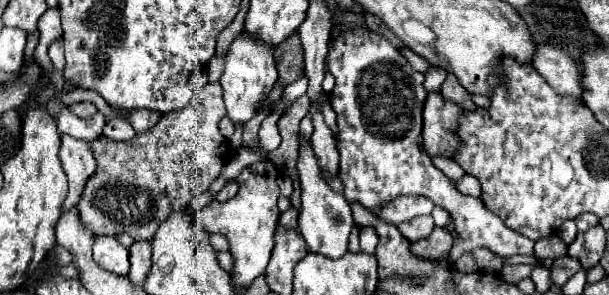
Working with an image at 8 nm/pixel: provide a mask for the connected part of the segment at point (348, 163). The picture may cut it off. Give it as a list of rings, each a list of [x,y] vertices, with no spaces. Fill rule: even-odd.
[[[354,29],[340,33],[334,41],[328,43],[326,55],[326,71],[334,75],[336,83],[328,95],[332,109],[336,111],[336,125],[338,125],[338,143],[336,149],[340,153],[340,171],[338,177],[342,179],[348,203],[360,203],[370,212],[376,212],[387,201],[401,195],[424,195],[446,209],[454,221],[454,231],[460,237],[458,243],[452,245],[450,257],[458,259],[464,253],[470,253],[476,247],[484,247],[498,257],[512,257],[512,255],[534,255],[534,241],[528,237],[508,229],[500,217],[490,213],[484,205],[480,205],[478,197],[462,195],[454,183],[432,165],[430,155],[422,147],[422,107],[426,99],[424,89],[424,75],[414,71],[406,57],[394,47],[384,35],[370,31],[370,29]]]

